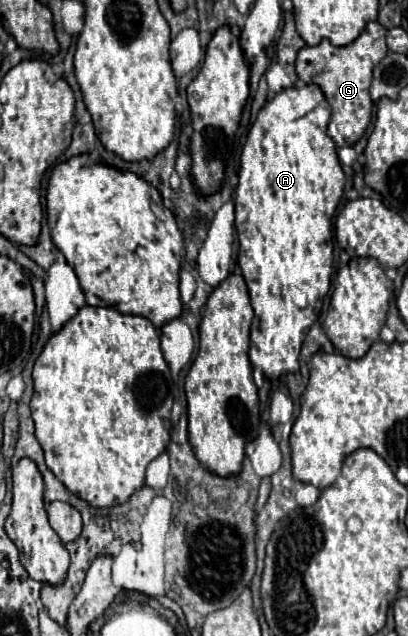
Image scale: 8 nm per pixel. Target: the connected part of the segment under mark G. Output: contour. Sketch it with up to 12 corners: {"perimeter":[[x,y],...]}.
{"perimeter":[[381,23],[351,45],[303,47],[299,79],[331,105],[327,133],[355,145],[371,121],[369,87],[387,55]]}

